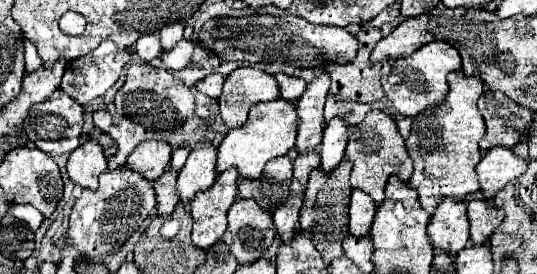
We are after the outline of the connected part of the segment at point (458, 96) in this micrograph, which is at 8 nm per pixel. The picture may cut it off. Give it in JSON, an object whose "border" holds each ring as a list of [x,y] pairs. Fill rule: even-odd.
{"border":[[[462,71],[448,75],[448,95],[440,105],[428,107],[424,113],[414,117],[410,137],[406,139],[406,149],[414,161],[414,173],[408,181],[410,187],[418,191],[420,205],[432,215],[444,197],[464,201],[472,191],[462,193],[462,189],[480,189],[476,177],[476,165],[480,163],[478,141],[484,135],[484,119],[476,107],[484,85],[480,75],[466,77]]]}

